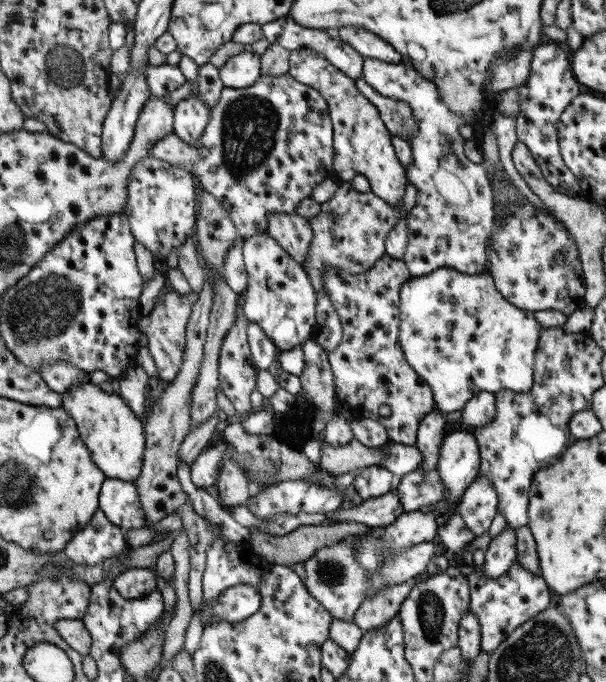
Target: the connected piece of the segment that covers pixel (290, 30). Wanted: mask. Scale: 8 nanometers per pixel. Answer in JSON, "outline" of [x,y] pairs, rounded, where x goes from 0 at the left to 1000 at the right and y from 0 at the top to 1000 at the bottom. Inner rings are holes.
{"outline":[[[474,22],[450,29],[442,35],[431,37],[432,54],[442,65],[455,65],[472,70],[474,73],[493,73],[497,70],[512,70],[525,76],[543,94],[548,94],[556,103],[569,107],[569,111],[584,120],[589,114],[597,113],[597,84],[586,76],[573,63],[568,63],[558,54],[546,56],[540,50],[540,44],[528,41],[507,41],[493,35],[487,35]]]}

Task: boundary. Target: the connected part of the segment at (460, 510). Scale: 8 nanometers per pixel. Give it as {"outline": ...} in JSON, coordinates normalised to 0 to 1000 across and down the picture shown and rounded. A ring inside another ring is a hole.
{"outline":[[[787,696],[767,721],[764,721],[764,727],[757,730],[752,754],[764,761],[766,770],[782,786],[800,783],[807,768],[810,768],[810,762],[822,754],[820,726],[817,726],[817,717],[810,714],[810,704],[804,704],[802,698]]]}

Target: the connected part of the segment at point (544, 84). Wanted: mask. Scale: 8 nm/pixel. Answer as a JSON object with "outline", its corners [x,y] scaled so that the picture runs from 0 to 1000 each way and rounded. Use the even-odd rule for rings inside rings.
{"outline":[[[898,59],[876,73],[876,82],[873,110],[851,130],[856,151],[856,164],[850,170],[851,204],[868,211],[903,270],[922,284],[954,290],[955,271],[924,230],[917,201],[922,169],[955,138],[955,123],[942,106],[939,76],[929,66]]]}

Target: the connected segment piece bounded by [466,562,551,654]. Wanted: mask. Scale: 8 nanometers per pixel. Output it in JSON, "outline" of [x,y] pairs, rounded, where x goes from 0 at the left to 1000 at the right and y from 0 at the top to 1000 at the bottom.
{"outline":[[[850,824],[827,845],[804,848],[779,839],[769,849],[774,872],[772,894],[784,902],[790,916],[792,953],[805,959],[817,953],[845,924],[909,889],[908,865],[899,852],[889,843],[870,839],[863,830]]]}

